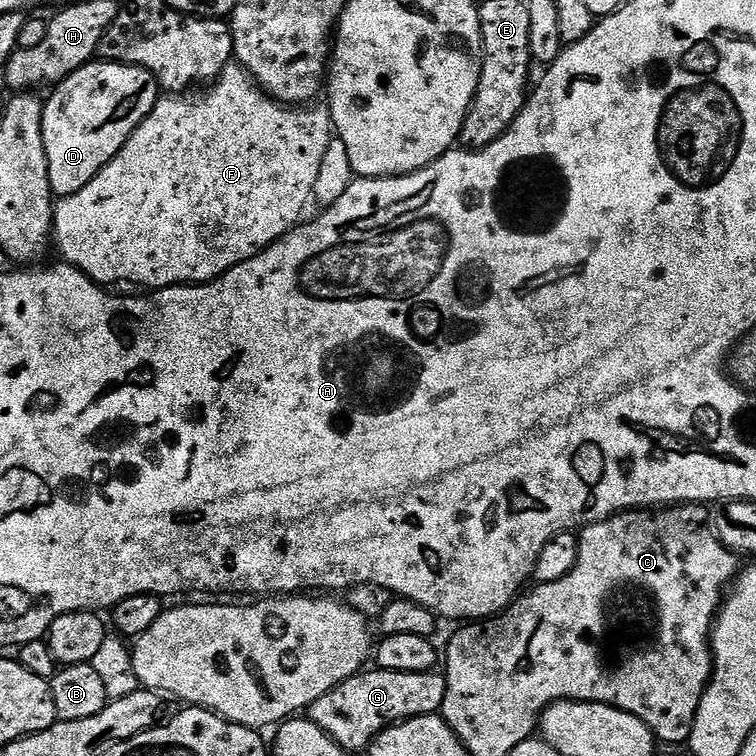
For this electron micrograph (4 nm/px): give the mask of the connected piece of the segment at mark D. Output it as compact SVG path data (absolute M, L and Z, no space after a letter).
M89 62L51 89L52 97L44 100L42 146L46 146L46 166L50 170L53 197L69 196L86 186L122 150L134 130L154 110L162 89L145 68L129 64Z

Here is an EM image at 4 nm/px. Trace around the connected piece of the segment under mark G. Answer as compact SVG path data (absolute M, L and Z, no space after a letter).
M361 670L334 690L322 694L310 709L310 718L338 746L350 754L367 753L379 732L415 716L439 713L446 698L446 682L439 671L382 672Z

